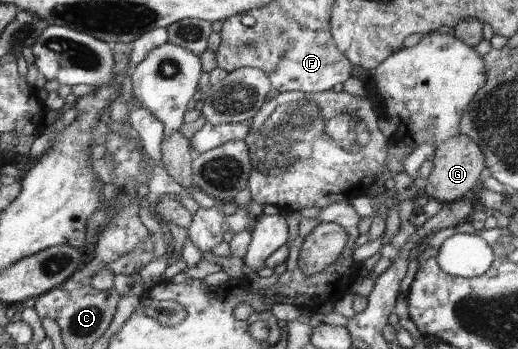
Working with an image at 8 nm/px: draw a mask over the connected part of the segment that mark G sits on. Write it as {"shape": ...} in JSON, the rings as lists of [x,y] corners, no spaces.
{"shape":[[[461,133],[436,146],[433,164],[433,169],[426,179],[424,195],[443,203],[473,194],[480,187],[479,176],[486,172],[486,158],[479,148],[479,143]]]}

